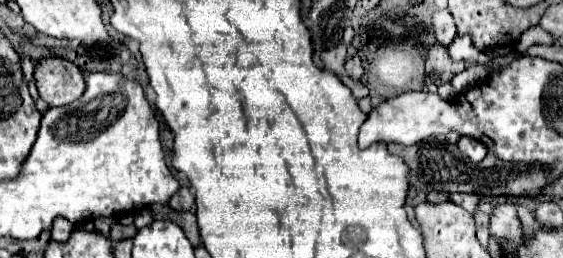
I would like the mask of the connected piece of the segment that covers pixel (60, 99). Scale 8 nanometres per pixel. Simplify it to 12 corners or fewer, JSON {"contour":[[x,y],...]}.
{"contour":[[63,57],[41,59],[35,81],[49,107],[85,91],[81,69]]}

